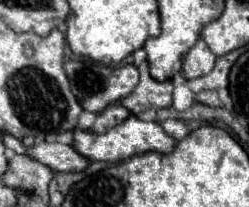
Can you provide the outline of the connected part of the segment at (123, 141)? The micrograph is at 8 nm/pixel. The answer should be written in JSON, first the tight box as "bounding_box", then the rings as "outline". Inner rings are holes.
{"bounding_box":[74,116,176,162],"outline":[[[128,116],[122,124],[110,128],[104,134],[92,134],[86,130],[74,130],[74,142],[76,142],[76,150],[86,156],[88,160],[106,160],[106,162],[120,162],[126,158],[132,158],[136,154],[144,154],[144,152],[162,152],[162,154],[170,154],[174,150],[176,140],[164,132],[162,124],[158,122],[144,122],[136,116]]]}

